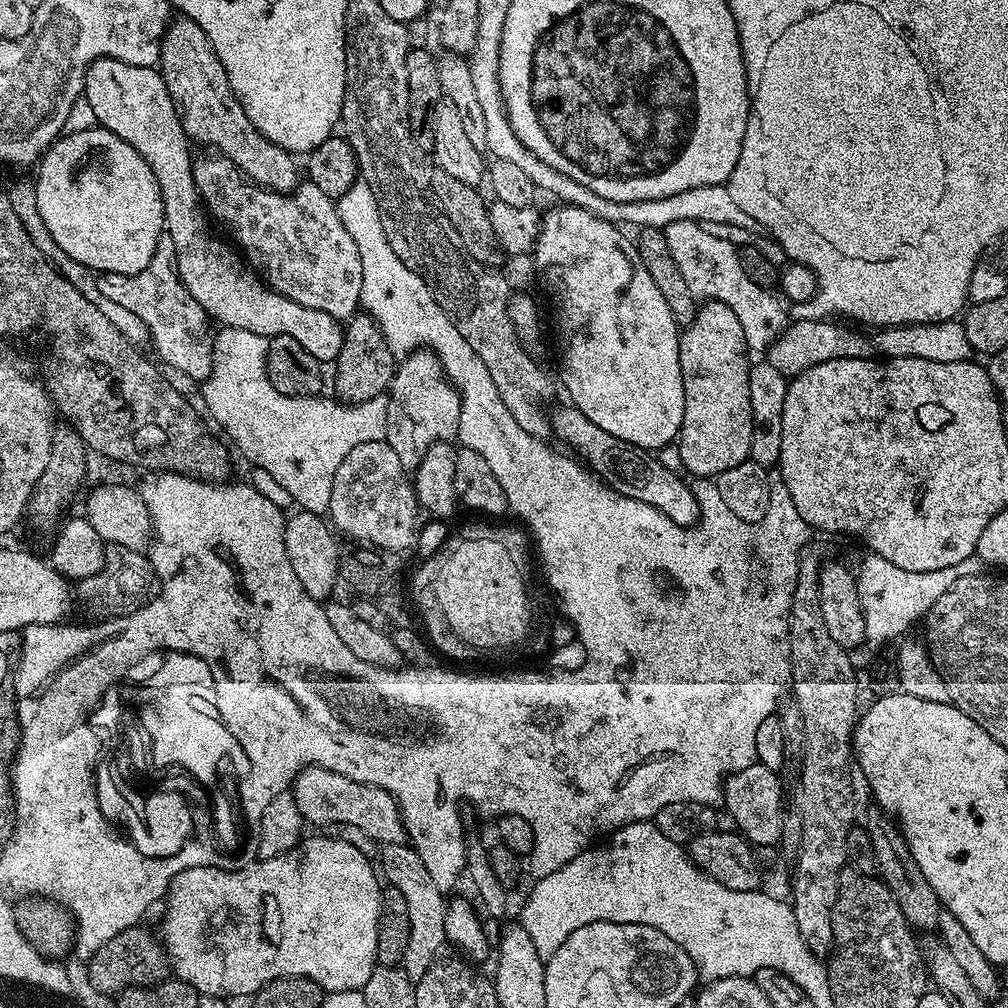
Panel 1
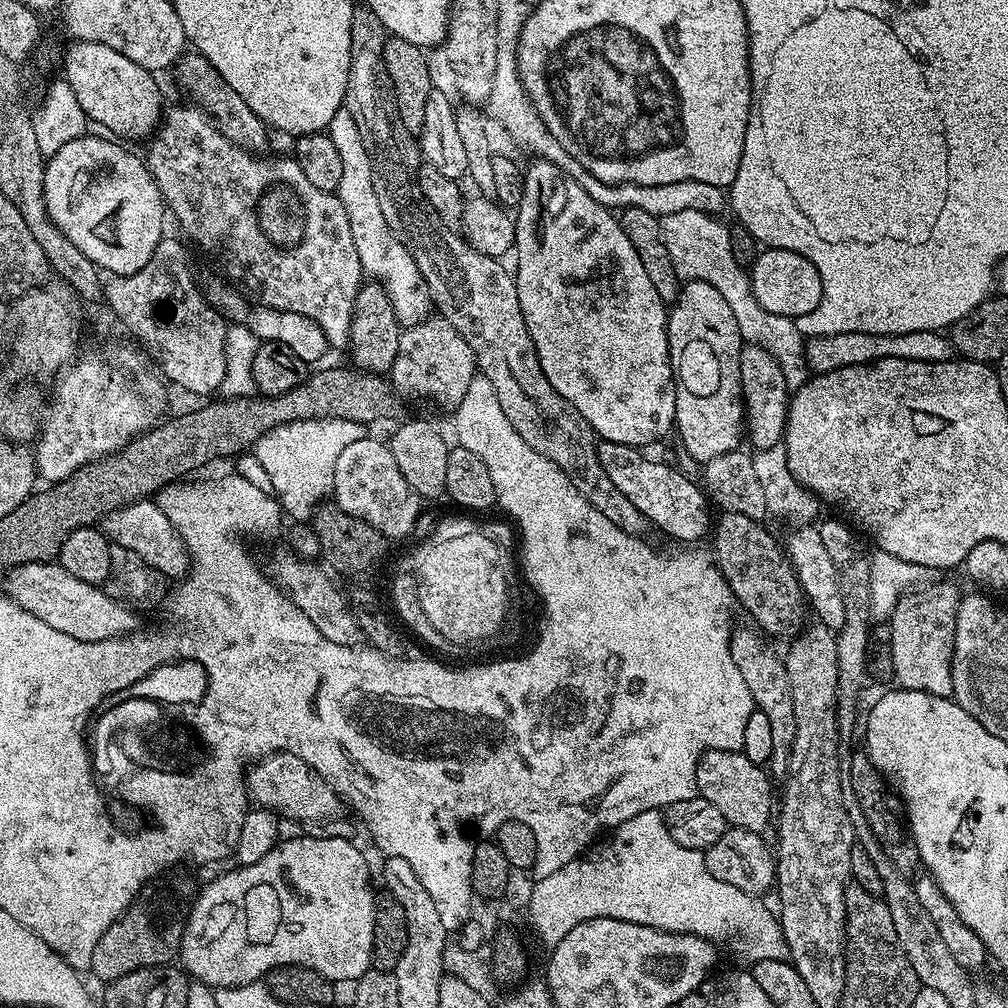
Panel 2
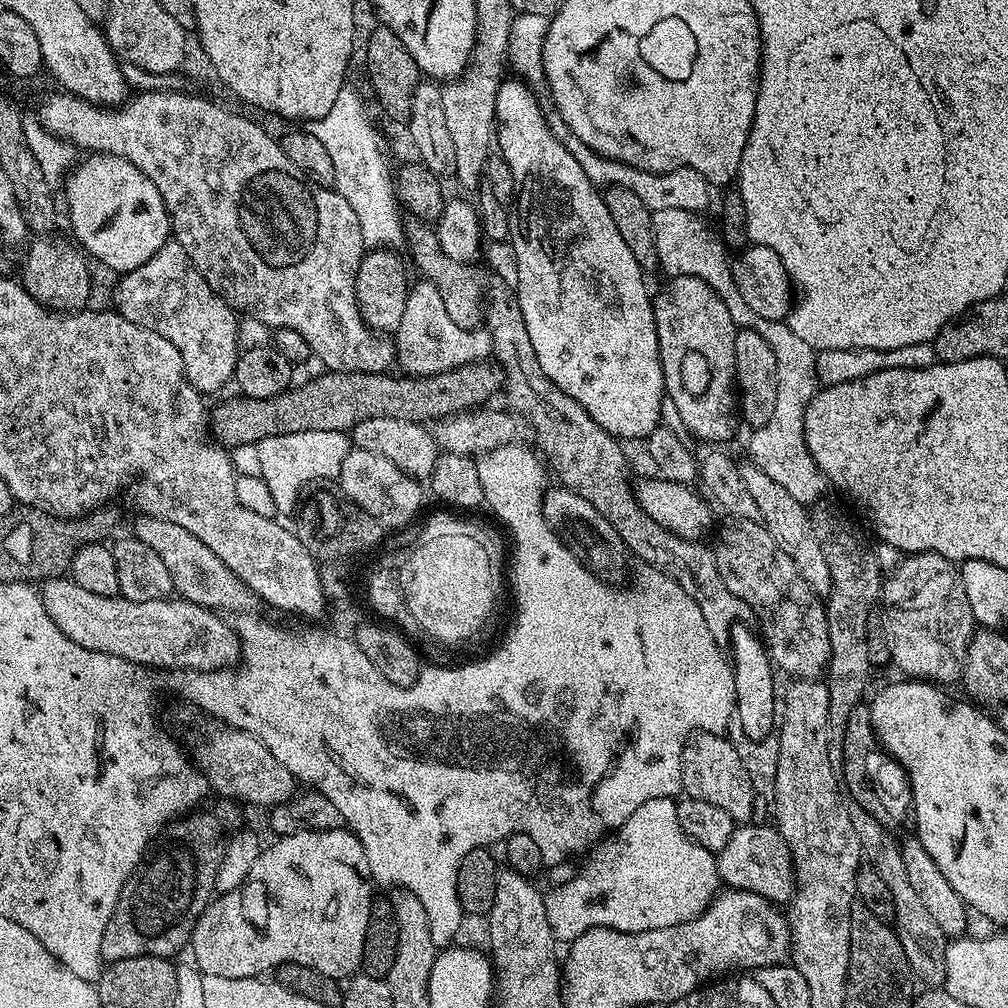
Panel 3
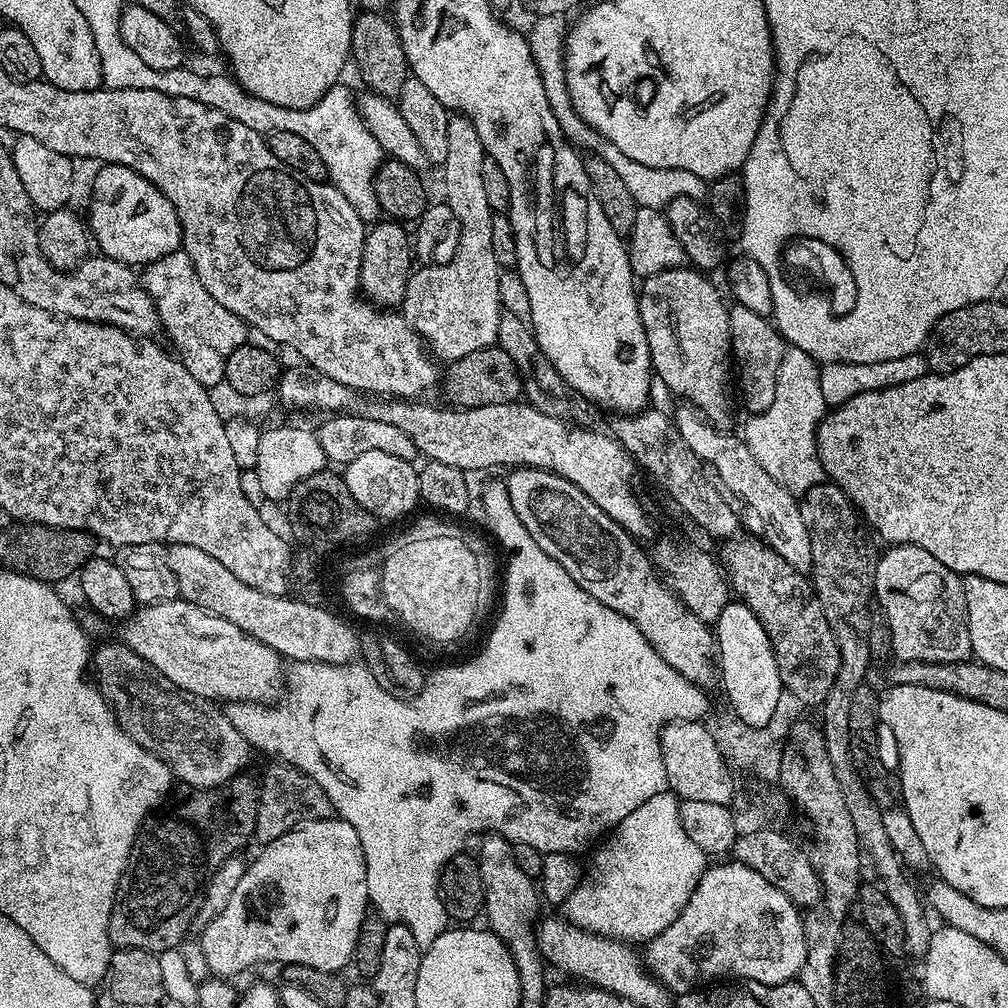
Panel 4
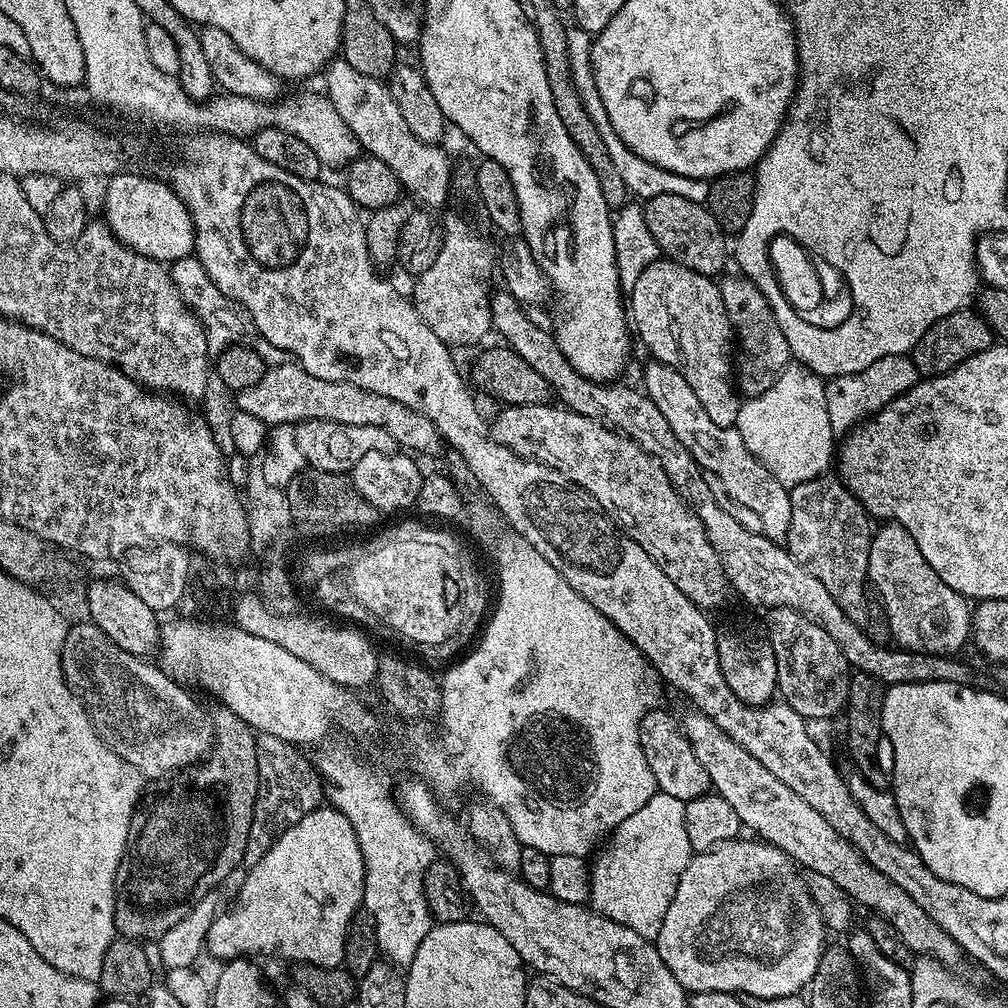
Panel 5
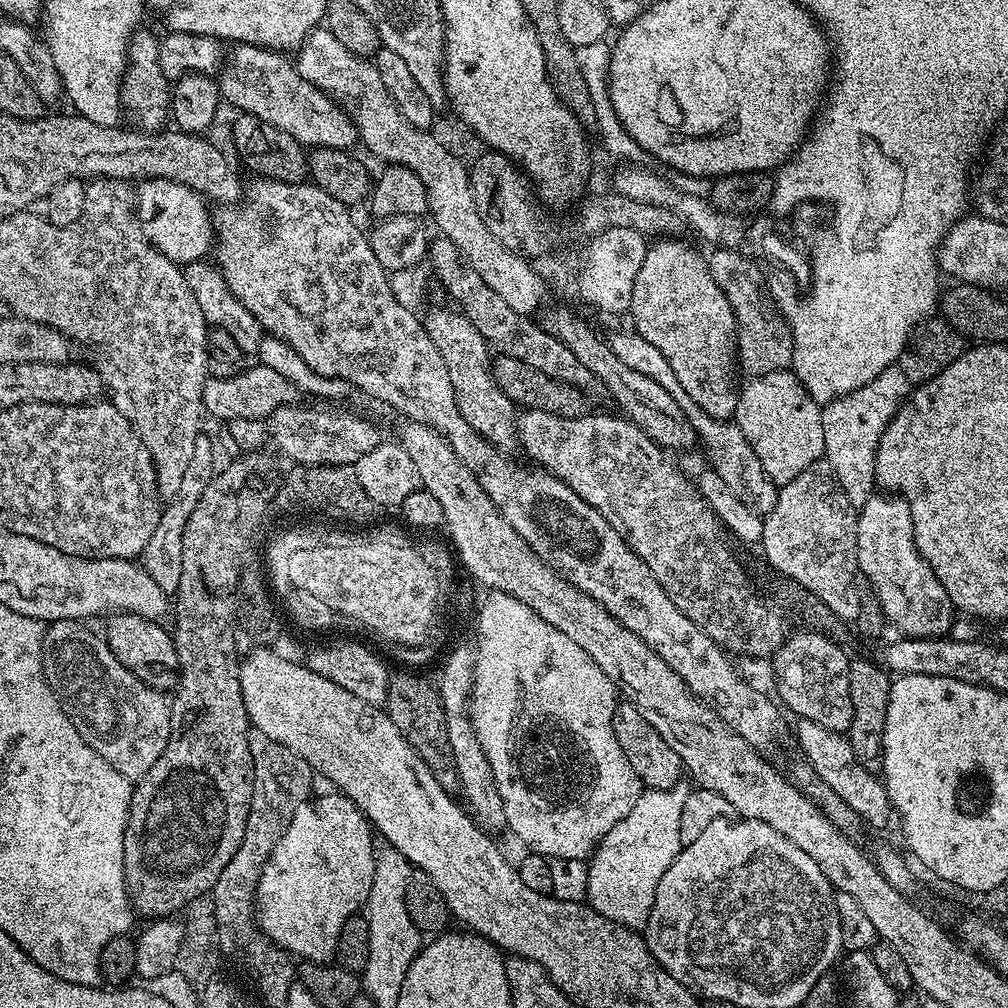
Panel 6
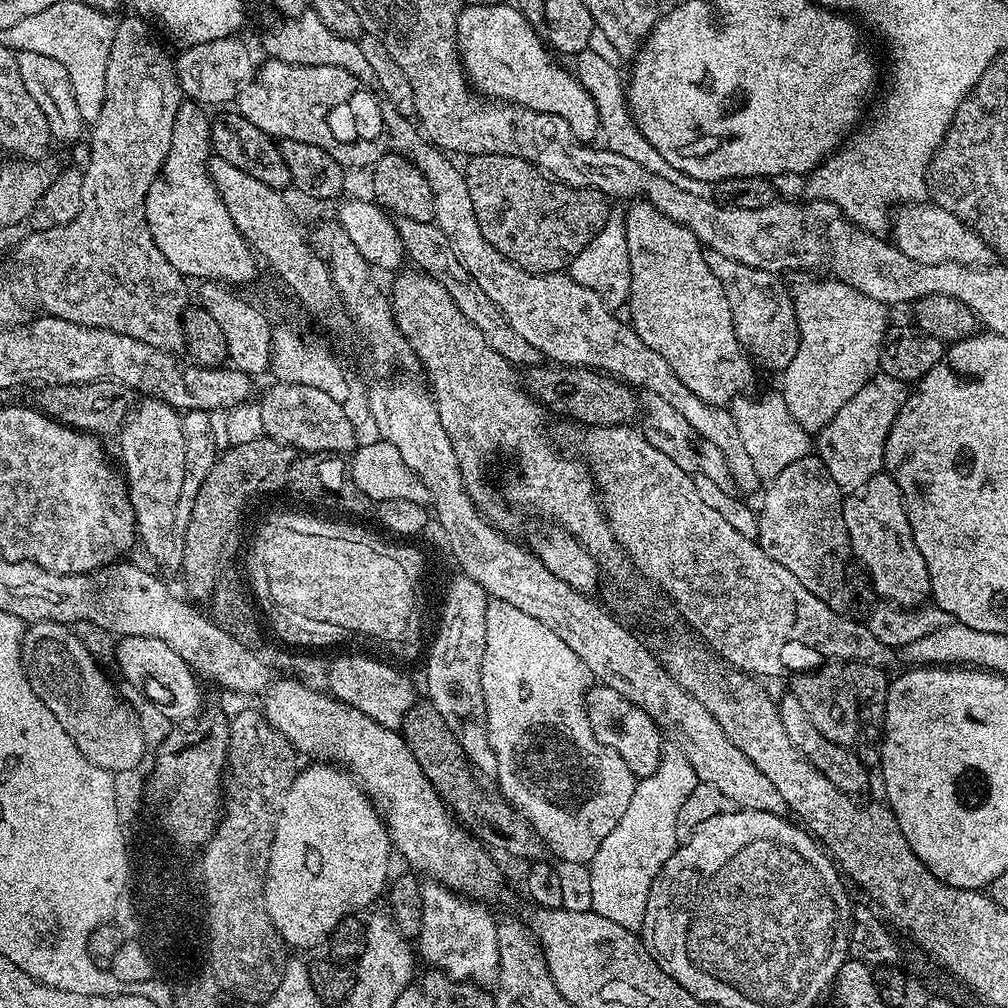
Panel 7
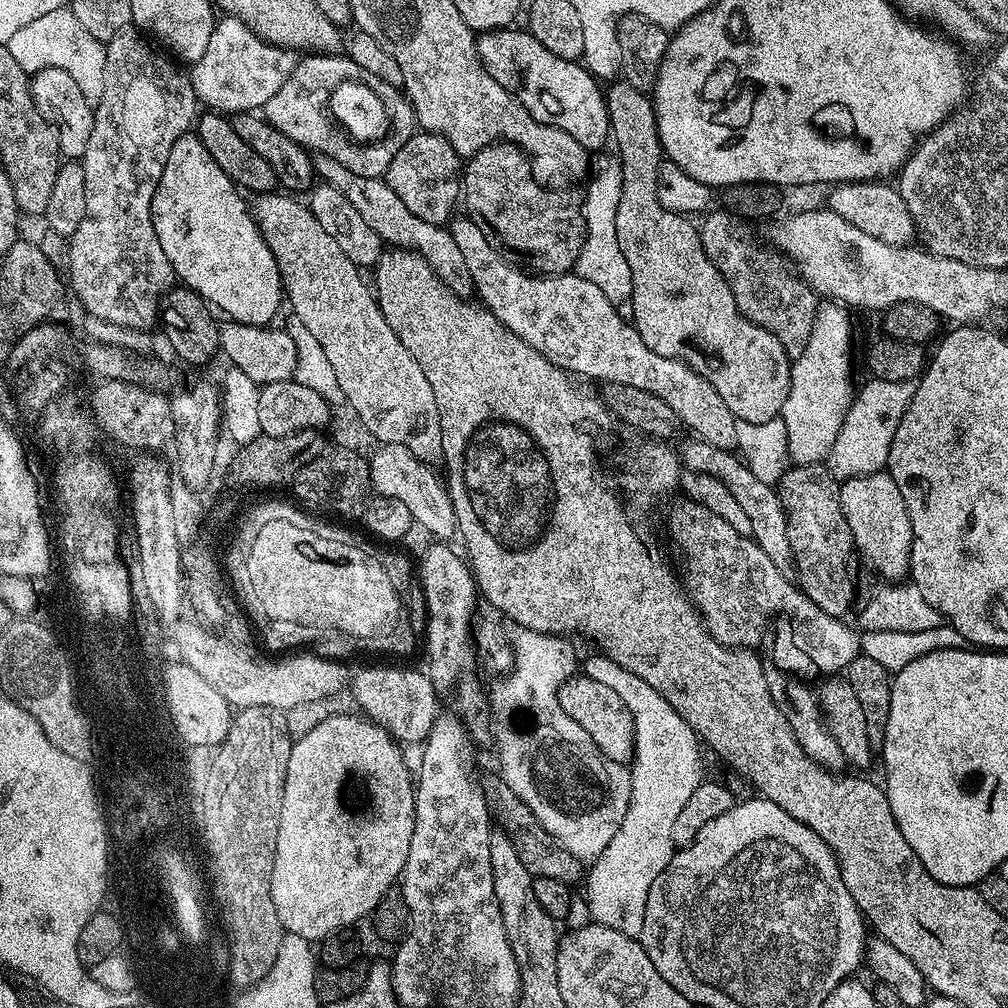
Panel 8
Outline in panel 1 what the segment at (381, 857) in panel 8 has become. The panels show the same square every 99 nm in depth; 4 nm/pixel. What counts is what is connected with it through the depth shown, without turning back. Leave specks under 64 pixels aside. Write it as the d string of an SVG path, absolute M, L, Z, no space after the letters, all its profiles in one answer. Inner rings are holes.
M323 834L317 836L317 840L301 839L296 847L288 852L278 854L274 858L266 858L265 860L257 858L245 868L194 866L190 870L182 870L182 874L174 874L174 878L168 884L166 903L163 905L165 908L162 943L168 954L170 968L175 979L184 980L190 986L194 986L201 996L221 998L233 998L232 996L251 998L256 995L258 990L265 988L271 980L283 976L309 976L314 982L318 982L318 986L324 988L325 993L363 989L370 974L378 966L376 943L378 942L378 914L380 913L382 884L378 879L378 872L373 861L358 850L354 850L354 846L350 846L350 842L330 840Z

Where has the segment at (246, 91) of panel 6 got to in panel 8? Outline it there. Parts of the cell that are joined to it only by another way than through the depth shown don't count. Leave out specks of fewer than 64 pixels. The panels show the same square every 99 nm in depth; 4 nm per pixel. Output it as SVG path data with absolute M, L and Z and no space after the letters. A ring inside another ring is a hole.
M308 54L305 57L305 60L304 57L297 59L296 69L282 82L278 94L274 94L274 98L264 104L264 119L270 121L278 130L282 130L286 138L300 144L309 153L334 158L334 162L346 166L346 170L354 170L354 174L362 174L362 178L383 177L394 154L402 150L402 146L414 135L414 129L417 127L408 97L400 88L390 86L390 82L382 82L382 78L362 70L362 66L349 60L347 55ZM336 80L360 80L360 84L365 84L370 89L370 94L374 94L380 105L383 105L388 133L380 138L380 144L376 144L376 148L352 148L352 144L344 144L344 139L348 136L336 136L336 128L332 128L328 112L324 112L324 96L328 96L328 88L336 86Z

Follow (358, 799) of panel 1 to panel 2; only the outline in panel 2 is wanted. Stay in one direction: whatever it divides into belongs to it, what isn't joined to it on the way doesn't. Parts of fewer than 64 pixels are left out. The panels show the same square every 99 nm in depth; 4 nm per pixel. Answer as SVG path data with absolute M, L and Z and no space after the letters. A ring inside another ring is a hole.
M273 751L257 759L247 769L246 787L249 797L259 807L276 813L277 817L288 820L334 820L345 811L346 805L337 792L302 758L289 752ZM253 767L253 768L252 768ZM285 816L285 817L284 817Z

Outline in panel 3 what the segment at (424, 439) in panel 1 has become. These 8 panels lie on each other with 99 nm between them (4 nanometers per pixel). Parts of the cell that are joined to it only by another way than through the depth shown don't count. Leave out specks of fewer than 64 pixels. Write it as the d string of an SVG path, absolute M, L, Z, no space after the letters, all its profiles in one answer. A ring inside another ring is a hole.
M413 283L408 290L406 310L402 313L402 322L394 333L398 345L395 363L401 364L403 371L410 376L433 376L448 370L454 370L467 364L479 364L492 356L492 339L487 330L469 330L459 328L446 314L446 302L433 284Z

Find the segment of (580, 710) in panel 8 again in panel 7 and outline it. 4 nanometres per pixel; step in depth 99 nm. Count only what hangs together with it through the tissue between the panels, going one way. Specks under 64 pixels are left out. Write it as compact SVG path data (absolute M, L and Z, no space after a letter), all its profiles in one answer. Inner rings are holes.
M603 686L589 687L584 698L584 709L588 711L596 740L614 749L637 778L650 776L658 770L662 755L662 733L656 727L656 722L643 710L631 704L622 694L618 694L618 690Z

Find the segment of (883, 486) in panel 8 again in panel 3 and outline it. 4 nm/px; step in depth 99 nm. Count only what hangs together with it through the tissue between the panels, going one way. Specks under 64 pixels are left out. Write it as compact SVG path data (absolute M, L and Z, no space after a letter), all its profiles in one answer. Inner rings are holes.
M917 552L915 554L909 555L907 558L904 558L904 561L901 562L900 565L897 566L896 569L892 572L892 577L885 579L882 584L882 605L884 604L884 608L882 607L882 616L883 619L886 621L886 627L888 629L888 643L892 645L892 658L891 663L893 665L897 664L898 667L901 668L902 671L905 672L905 677L911 678L913 681L916 682L931 682L937 686L949 686L948 684L952 684L961 679L962 673L964 671L964 659L968 657L968 644L972 641L974 635L974 621L972 619L972 611L970 610L970 602L966 598L966 586L962 586L962 578L960 577L960 570L959 567L953 561L946 560L944 557L940 556L936 552Z

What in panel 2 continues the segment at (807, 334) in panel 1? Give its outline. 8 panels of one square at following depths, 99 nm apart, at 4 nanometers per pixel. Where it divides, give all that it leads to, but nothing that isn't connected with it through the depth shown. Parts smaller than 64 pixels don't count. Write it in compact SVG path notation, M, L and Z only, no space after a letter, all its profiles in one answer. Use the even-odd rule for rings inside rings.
M914 330L914 334L830 334L811 337L804 345L804 357L809 369L819 374L846 366L872 364L875 360L902 358L914 362L946 362L953 359L951 339L943 331Z

